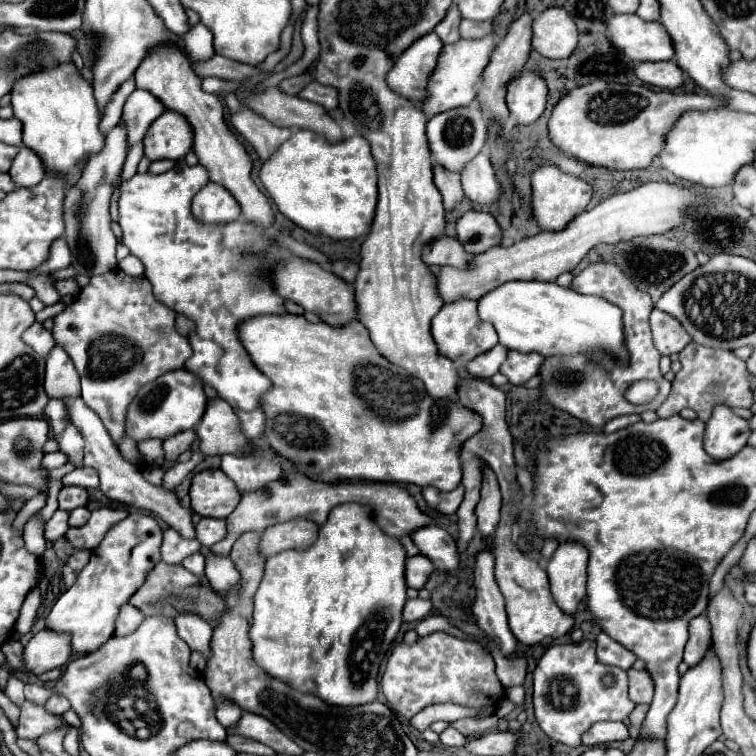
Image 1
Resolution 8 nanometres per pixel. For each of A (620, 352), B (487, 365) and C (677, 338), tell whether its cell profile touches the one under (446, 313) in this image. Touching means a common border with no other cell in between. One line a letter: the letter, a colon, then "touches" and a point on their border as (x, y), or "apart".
A: touches (487, 321)
B: touches (482, 353)
C: apart

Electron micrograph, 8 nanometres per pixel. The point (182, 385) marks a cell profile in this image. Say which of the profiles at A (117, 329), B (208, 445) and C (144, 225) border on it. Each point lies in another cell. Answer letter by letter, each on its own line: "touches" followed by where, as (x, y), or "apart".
A: touches (140, 387)
B: touches (202, 415)
C: touches (193, 373)

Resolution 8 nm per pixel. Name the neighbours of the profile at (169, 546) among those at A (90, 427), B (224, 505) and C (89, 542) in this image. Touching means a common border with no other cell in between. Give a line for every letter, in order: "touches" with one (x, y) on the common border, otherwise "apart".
A: touches (180, 533)
B: apart
C: apart

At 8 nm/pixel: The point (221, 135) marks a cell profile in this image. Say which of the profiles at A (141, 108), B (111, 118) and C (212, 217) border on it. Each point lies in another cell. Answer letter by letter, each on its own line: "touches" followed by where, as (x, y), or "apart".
A: touches (153, 95)
B: touches (135, 82)
C: touches (231, 195)

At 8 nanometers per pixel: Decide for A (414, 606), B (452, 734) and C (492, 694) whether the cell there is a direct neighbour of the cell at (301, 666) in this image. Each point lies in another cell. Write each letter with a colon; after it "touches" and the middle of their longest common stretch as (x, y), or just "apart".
A: touches (402, 610)
B: apart
C: touches (379, 677)

